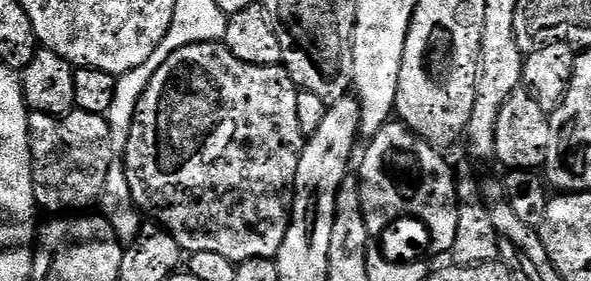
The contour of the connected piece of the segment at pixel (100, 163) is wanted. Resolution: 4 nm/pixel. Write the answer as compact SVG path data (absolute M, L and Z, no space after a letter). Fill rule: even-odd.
M74 108L62 117L30 112L29 146L33 156L33 187L38 202L50 205L54 214L85 211L88 205L102 200L107 175L115 163L113 157L114 130L102 114Z

